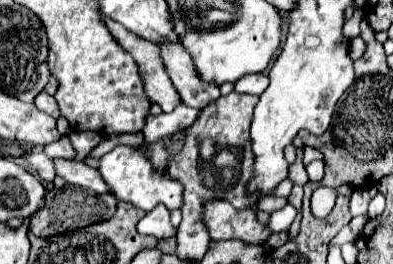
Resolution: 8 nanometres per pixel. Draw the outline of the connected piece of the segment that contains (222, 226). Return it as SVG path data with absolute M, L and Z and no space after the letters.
M205 199L203 219L211 239L239 239L261 245L271 235L257 221L255 209L235 209L227 199Z

